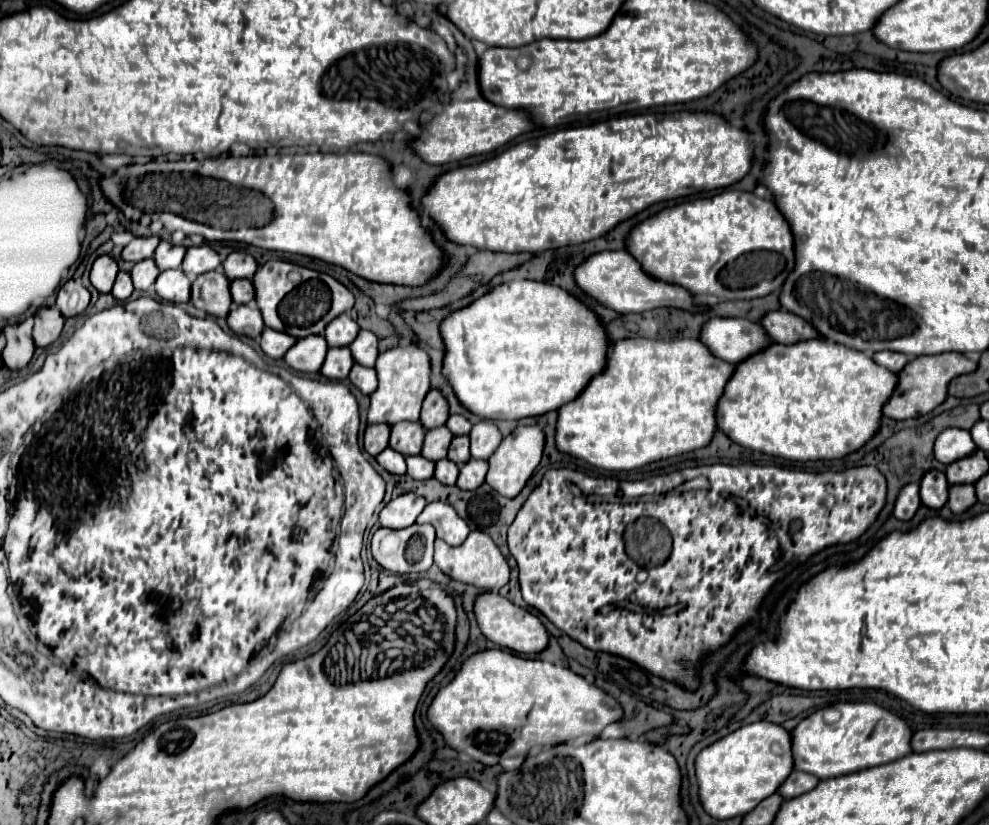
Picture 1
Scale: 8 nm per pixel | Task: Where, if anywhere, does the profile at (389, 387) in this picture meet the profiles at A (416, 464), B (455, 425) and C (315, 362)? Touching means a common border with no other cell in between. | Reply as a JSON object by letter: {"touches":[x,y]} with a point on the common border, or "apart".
{"A":"apart","B":"apart","C":"apart"}

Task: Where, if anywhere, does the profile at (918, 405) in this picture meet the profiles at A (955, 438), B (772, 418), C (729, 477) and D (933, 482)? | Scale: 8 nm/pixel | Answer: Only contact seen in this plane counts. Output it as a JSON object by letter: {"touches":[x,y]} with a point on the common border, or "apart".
{"A":"apart","B":{"touches":[890,395]},"C":"apart","D":"apart"}

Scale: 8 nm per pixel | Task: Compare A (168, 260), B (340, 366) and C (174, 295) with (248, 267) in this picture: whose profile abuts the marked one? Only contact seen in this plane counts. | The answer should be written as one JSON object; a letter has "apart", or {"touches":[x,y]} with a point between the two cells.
{"A":"apart","B":"apart","C":"apart"}

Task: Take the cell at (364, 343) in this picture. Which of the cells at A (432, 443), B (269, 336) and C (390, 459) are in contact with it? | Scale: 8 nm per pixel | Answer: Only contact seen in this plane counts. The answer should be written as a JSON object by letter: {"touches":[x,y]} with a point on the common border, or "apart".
{"A":"apart","B":"apart","C":"apart"}

